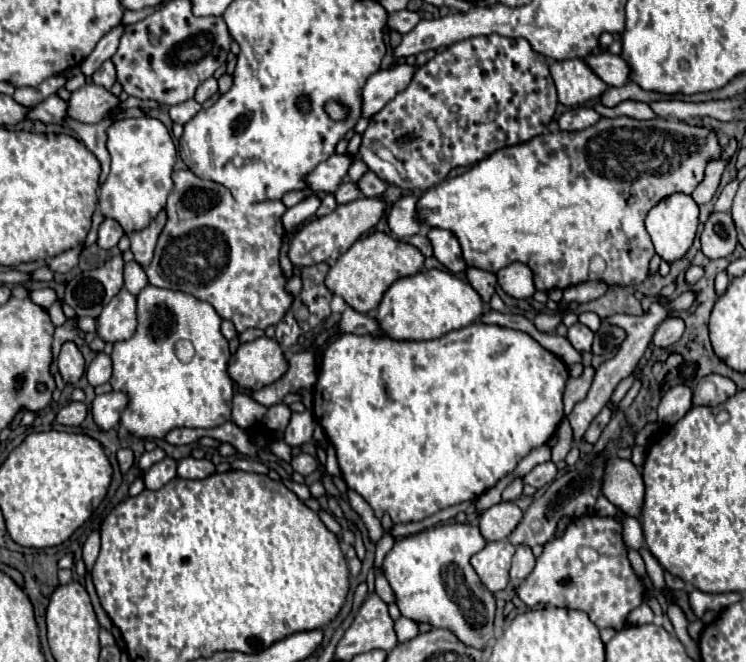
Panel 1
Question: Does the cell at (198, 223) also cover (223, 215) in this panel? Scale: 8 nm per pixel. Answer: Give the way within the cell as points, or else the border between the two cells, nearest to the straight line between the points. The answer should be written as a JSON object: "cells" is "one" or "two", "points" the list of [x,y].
{"cells":"one","points":[[214,216]]}

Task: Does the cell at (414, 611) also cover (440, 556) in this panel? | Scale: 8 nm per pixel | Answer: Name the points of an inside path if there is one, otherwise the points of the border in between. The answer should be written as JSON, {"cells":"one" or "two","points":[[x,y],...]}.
{"cells":"one","points":[[433,594],[435,551]]}

